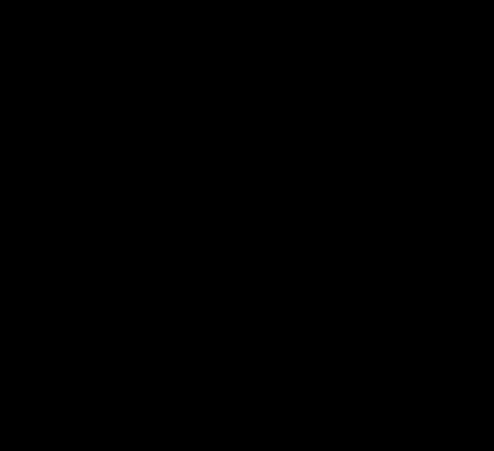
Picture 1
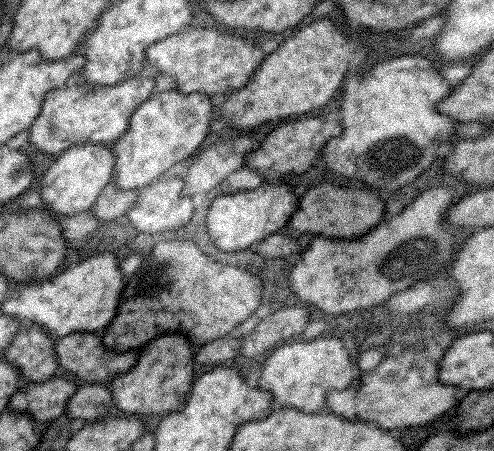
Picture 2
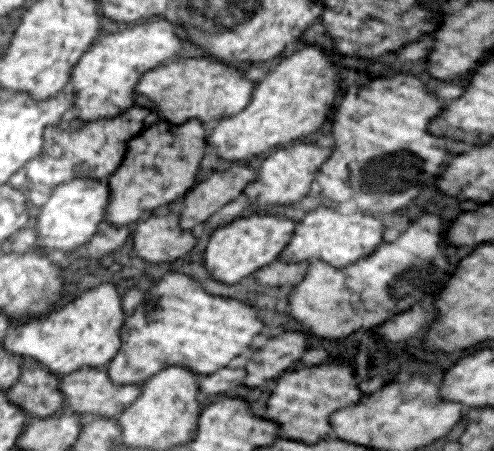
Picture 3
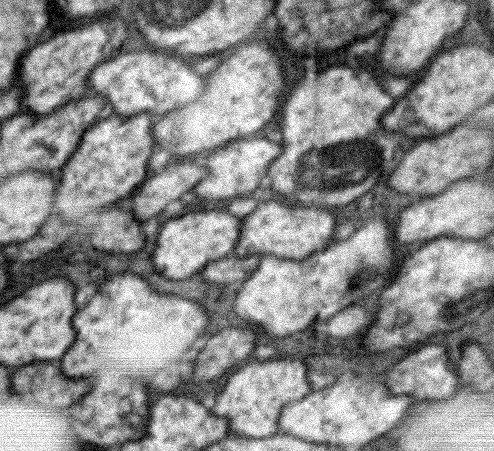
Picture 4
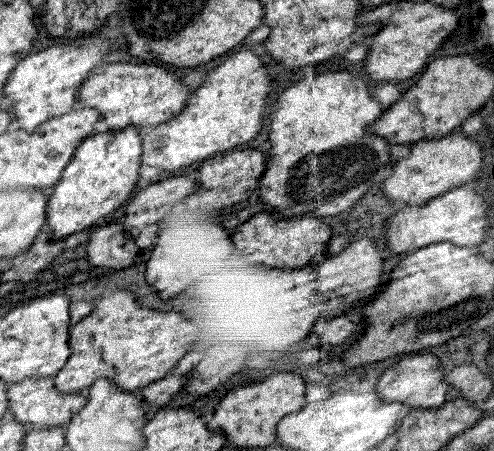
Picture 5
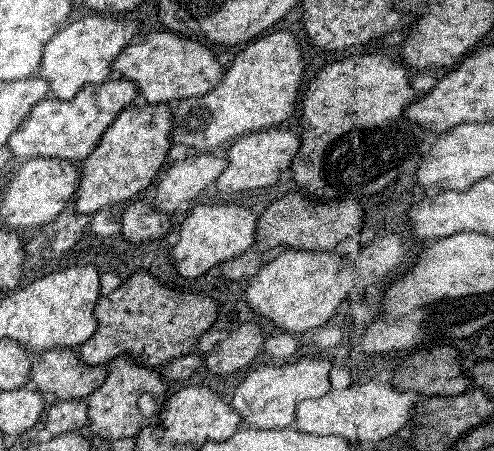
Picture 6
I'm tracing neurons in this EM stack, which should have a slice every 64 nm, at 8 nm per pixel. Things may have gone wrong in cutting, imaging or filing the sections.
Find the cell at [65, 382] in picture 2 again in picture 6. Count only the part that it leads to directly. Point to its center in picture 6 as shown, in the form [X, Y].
[12, 412]

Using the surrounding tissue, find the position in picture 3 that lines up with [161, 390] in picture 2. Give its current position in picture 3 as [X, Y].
[174, 417]

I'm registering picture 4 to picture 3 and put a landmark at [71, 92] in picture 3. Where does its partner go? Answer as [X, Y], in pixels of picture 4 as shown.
[31, 80]

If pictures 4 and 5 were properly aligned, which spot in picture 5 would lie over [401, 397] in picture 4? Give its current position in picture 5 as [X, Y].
[405, 402]

